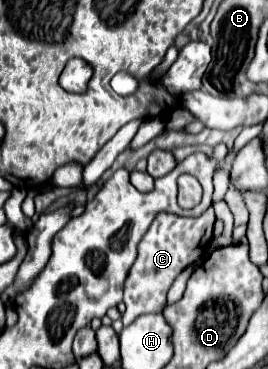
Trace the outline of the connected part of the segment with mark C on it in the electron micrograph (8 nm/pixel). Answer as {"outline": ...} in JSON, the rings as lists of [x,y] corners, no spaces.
{"outline":[[[208,208],[202,216],[180,218],[176,214],[158,214],[150,230],[138,246],[138,258],[130,268],[130,274],[124,284],[124,304],[126,312],[122,314],[124,326],[134,322],[140,314],[162,312],[166,308],[166,294],[174,278],[192,262],[196,262],[212,240],[214,226],[214,208]]]}

